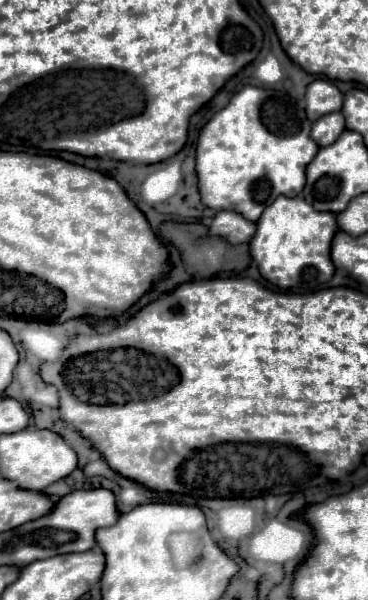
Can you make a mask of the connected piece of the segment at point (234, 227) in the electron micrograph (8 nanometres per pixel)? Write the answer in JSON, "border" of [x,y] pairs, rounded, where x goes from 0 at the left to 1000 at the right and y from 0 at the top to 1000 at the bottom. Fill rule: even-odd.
{"border":[[[595,352],[579,362],[573,392],[595,392],[622,405],[671,405],[682,392],[693,392],[693,372],[660,365],[660,358],[639,352]]]}

